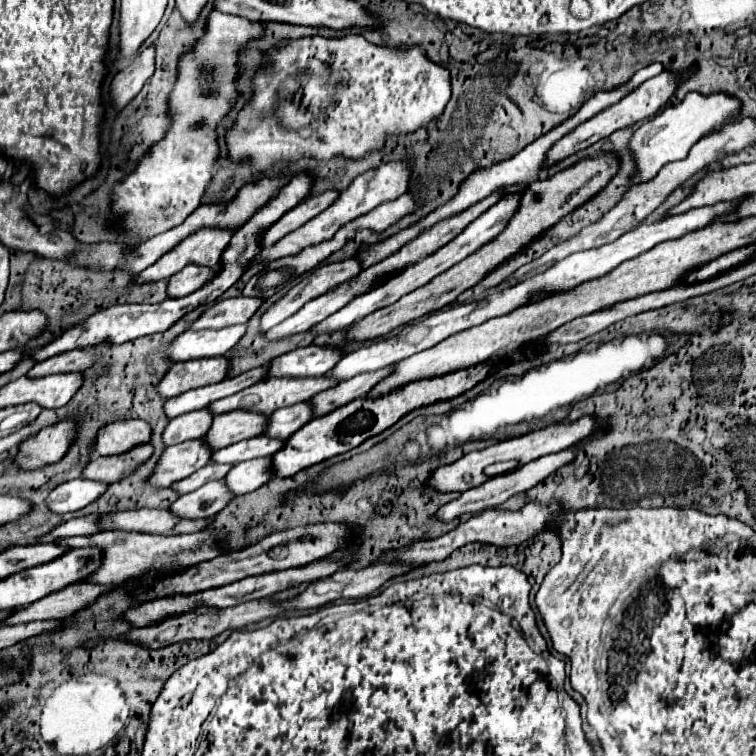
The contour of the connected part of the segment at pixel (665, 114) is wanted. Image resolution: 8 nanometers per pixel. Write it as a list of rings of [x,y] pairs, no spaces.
[[[690,93],[686,95],[686,99],[674,107],[664,109],[662,113],[658,113],[654,119],[642,123],[634,135],[630,137],[630,155],[634,161],[634,173],[630,183],[638,185],[638,183],[646,183],[650,179],[654,179],[654,175],[672,161],[684,159],[690,151],[690,147],[702,137],[706,135],[712,127],[720,125],[726,119],[736,117],[740,111],[740,103],[738,99],[730,99],[730,95],[698,95],[698,93]]]

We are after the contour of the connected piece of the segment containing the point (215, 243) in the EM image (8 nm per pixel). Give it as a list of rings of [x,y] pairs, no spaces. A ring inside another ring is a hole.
[[[204,227],[178,243],[172,251],[162,255],[152,267],[142,271],[134,277],[136,283],[150,283],[150,281],[166,281],[174,273],[182,271],[186,265],[202,265],[202,267],[216,267],[216,263],[222,257],[222,251],[226,249],[226,243],[230,243],[234,231],[232,229],[216,229],[216,227]]]

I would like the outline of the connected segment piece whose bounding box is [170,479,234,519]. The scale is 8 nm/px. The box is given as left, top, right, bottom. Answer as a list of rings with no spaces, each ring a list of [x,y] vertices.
[[[224,479],[210,481],[200,489],[182,495],[178,501],[170,505],[170,511],[178,511],[178,515],[190,515],[190,519],[210,517],[222,511],[234,499],[232,491],[226,487]]]

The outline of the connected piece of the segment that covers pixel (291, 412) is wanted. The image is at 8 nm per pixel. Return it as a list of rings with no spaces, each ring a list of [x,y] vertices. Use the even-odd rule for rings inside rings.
[[[308,401],[282,407],[270,415],[270,423],[264,435],[278,435],[278,439],[288,439],[300,427],[304,427],[310,419],[314,419],[314,409]]]

